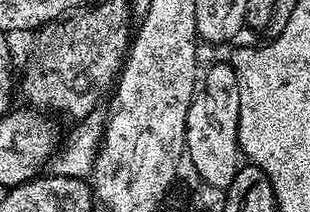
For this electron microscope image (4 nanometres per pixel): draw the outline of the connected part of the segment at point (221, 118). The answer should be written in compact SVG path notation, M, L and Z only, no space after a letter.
M229 62L218 63L205 77L203 74L200 89L194 109L187 113L186 155L205 184L227 190L242 164L239 139L241 91L237 73Z

